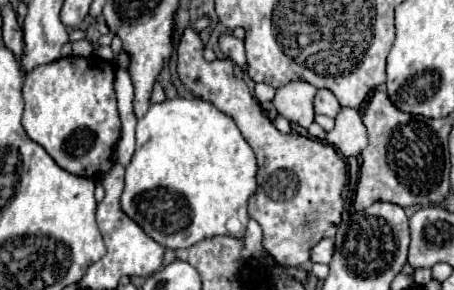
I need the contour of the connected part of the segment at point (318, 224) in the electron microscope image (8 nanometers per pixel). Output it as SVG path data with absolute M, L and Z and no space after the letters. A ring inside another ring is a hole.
M184 29L184 33L180 35L178 41L178 79L184 83L184 87L194 95L200 97L204 101L210 101L214 107L218 107L222 113L230 115L238 129L242 131L244 139L250 143L250 147L256 153L258 159L258 173L256 173L256 193L250 197L248 201L248 215L260 223L262 231L264 231L264 249L276 259L276 263L284 265L284 267L298 267L302 263L306 263L310 259L310 249L324 237L334 237L336 229L340 225L340 213L344 209L344 201L342 201L342 189L346 185L346 163L340 159L338 151L328 145L322 143L318 139L310 139L304 135L282 135L274 123L262 115L262 107L260 103L254 99L254 95L250 93L248 85L238 79L234 75L234 65L230 59L222 59L222 61L212 61L208 63L204 59L204 43L200 39L200 35L194 29Z

